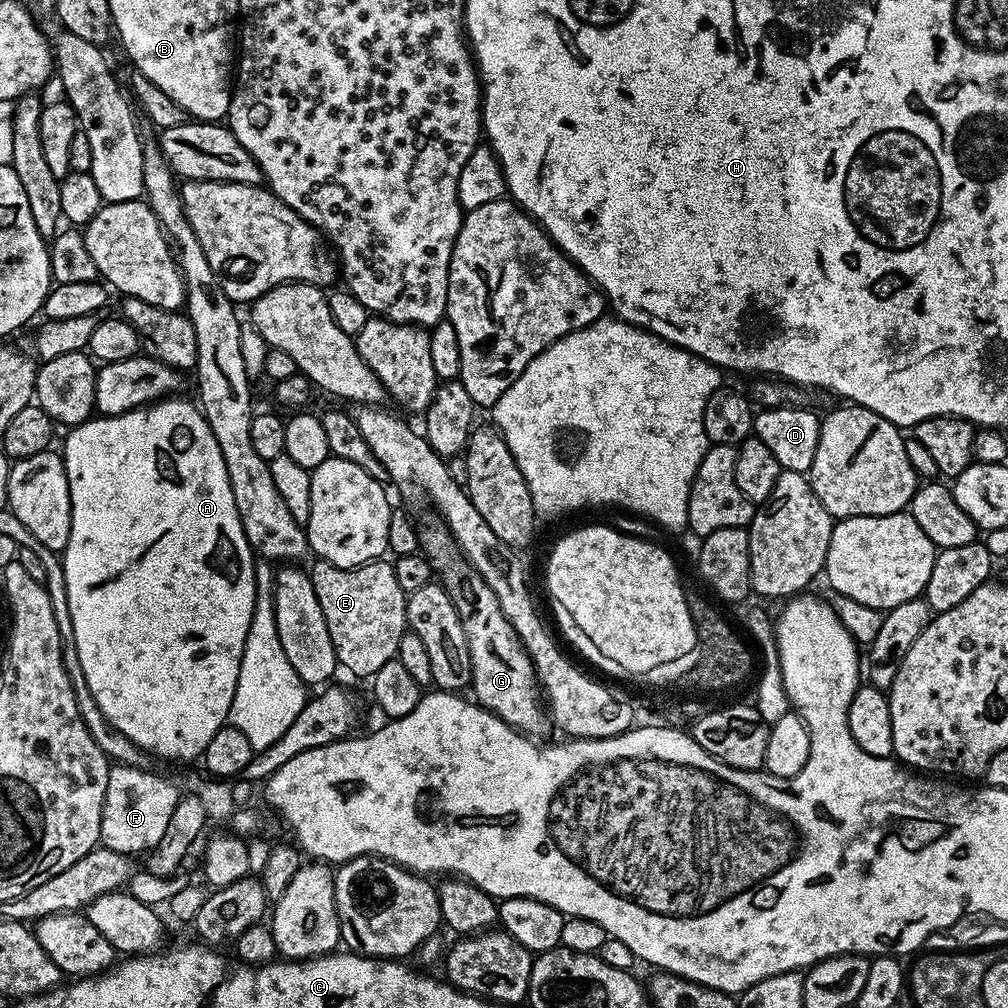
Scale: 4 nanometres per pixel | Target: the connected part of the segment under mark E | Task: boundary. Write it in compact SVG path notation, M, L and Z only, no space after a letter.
M322 559L315 561L316 565L310 568L314 592L318 603L322 606L323 617L326 618L326 627L341 669L353 672L356 676L371 678L375 672L382 670L386 662L396 659L398 642L406 631L406 597L402 586L398 586L398 578L394 578L392 564L387 559L371 560L369 564L360 564L356 568L339 568Z

